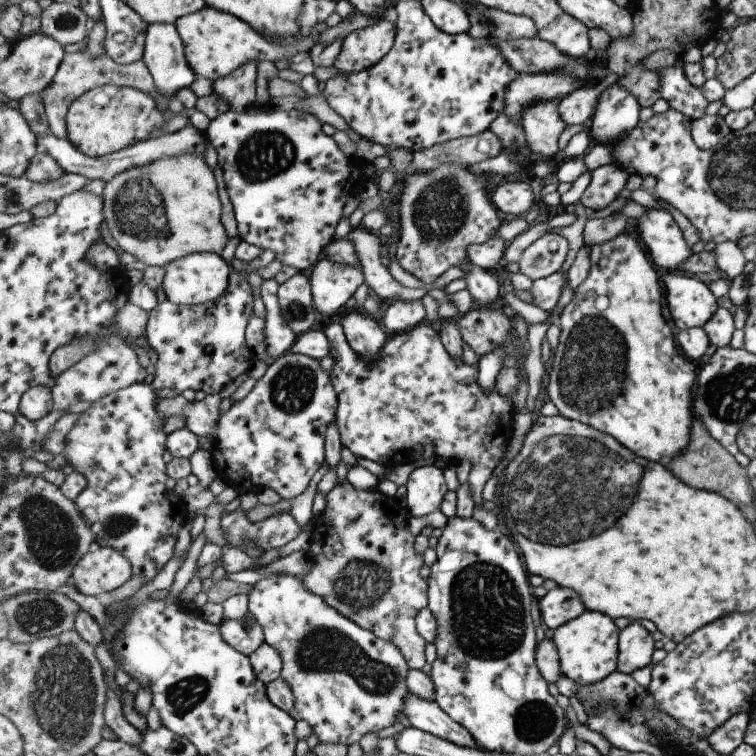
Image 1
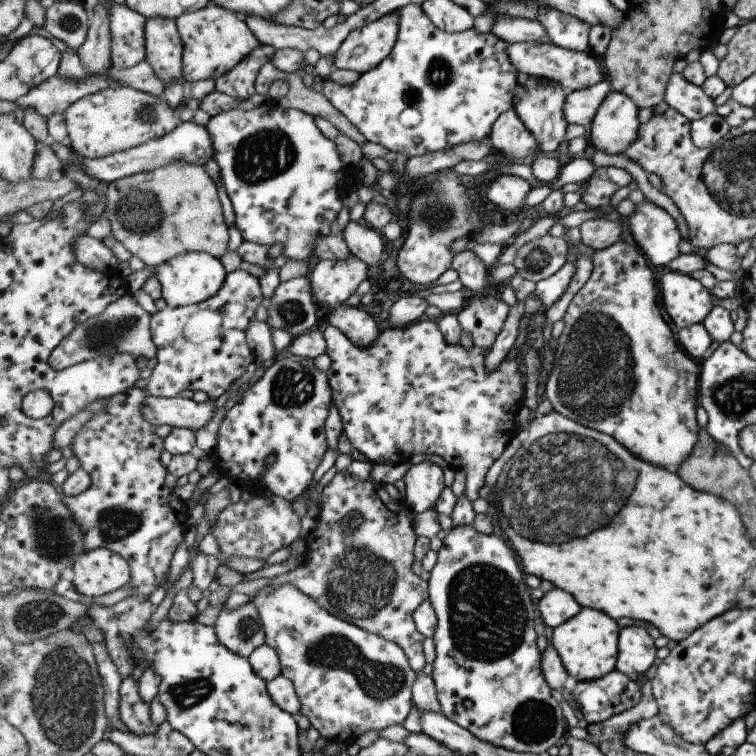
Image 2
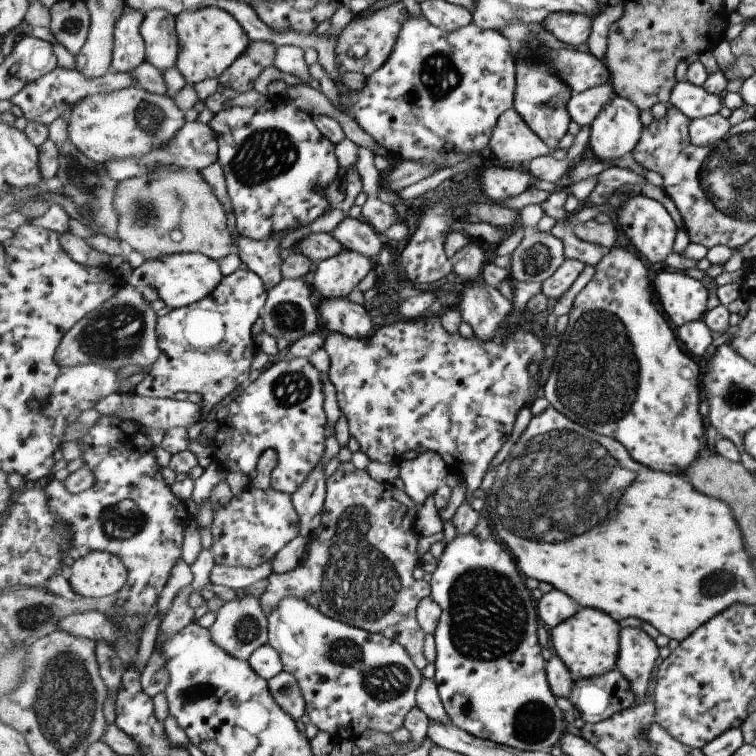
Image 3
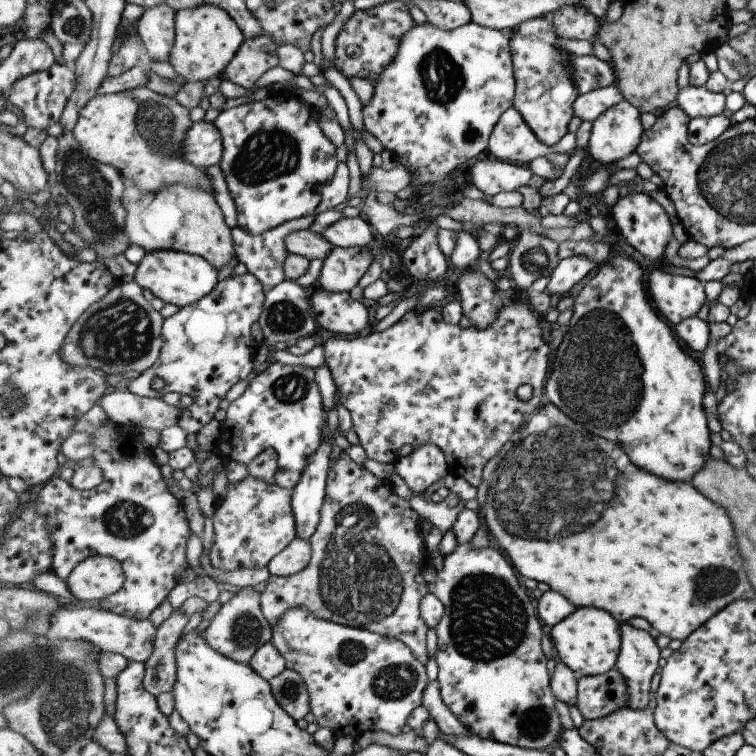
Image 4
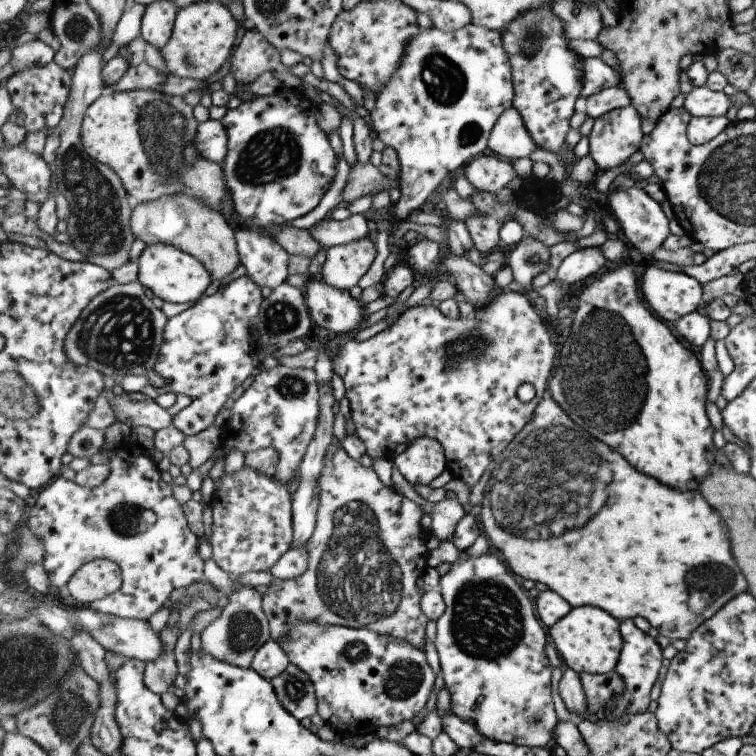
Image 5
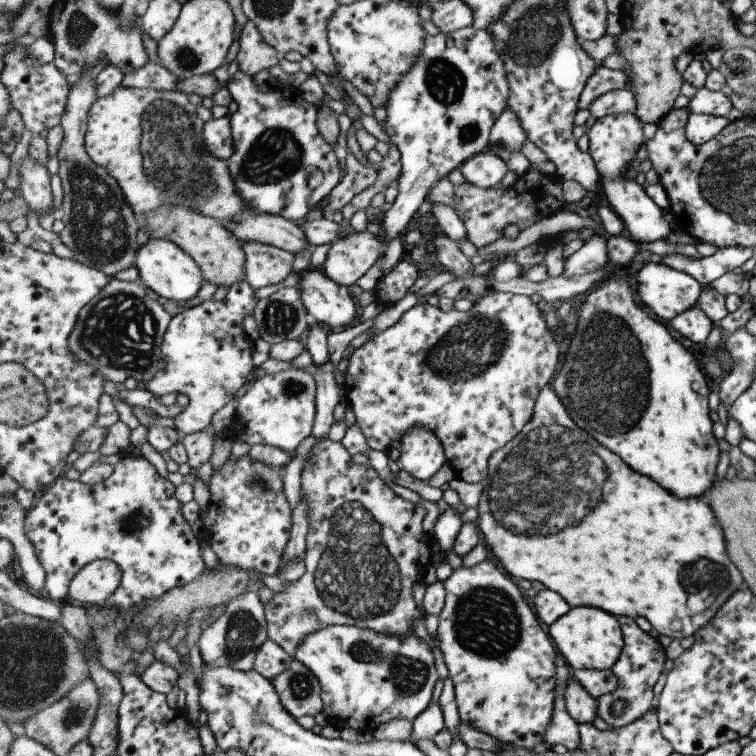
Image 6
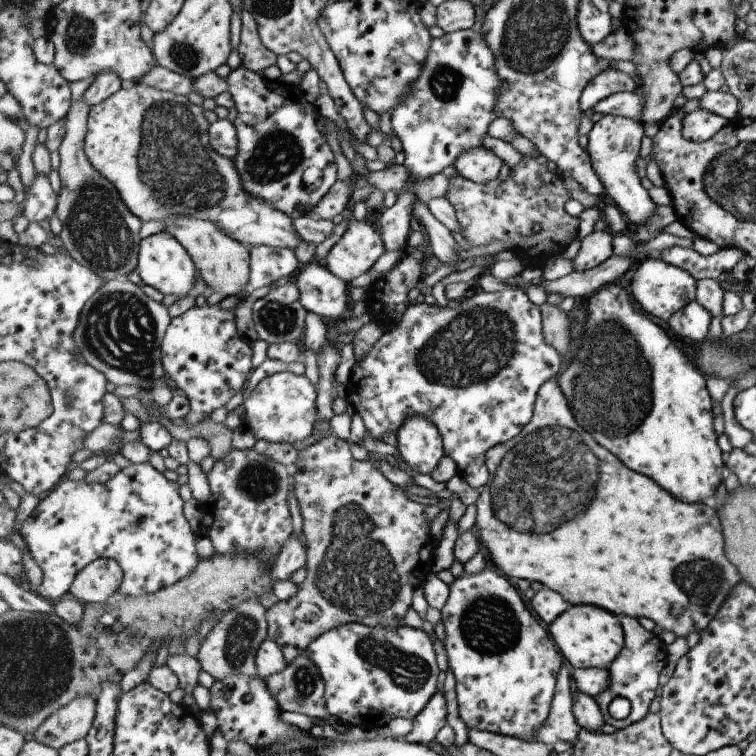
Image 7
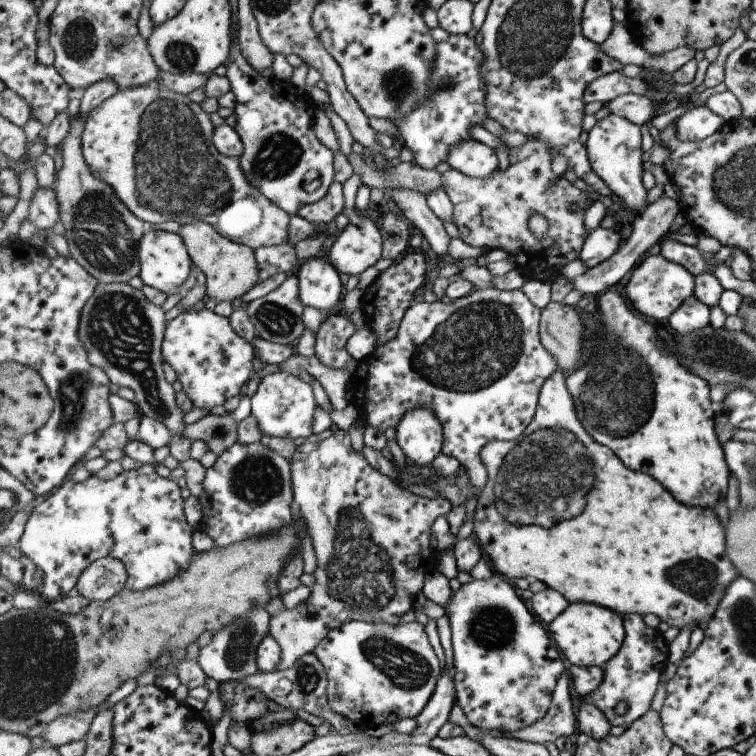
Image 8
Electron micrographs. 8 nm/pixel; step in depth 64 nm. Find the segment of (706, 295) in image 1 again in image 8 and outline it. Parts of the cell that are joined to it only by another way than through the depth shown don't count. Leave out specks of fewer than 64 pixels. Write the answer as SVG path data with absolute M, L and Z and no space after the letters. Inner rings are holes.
M660 250L648 254L634 268L624 285L632 307L643 316L651 316L651 318L657 316L657 320L669 319L687 298L695 295L696 288L694 274L691 274L685 266L667 260Z

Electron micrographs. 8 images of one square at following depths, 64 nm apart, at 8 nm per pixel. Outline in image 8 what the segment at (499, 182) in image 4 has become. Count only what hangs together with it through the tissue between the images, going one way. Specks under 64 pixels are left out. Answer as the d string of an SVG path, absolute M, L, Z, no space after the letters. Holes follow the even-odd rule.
M474 137L471 140L463 140L455 148L451 148L447 163L455 170L473 178L489 178L499 170L497 152Z

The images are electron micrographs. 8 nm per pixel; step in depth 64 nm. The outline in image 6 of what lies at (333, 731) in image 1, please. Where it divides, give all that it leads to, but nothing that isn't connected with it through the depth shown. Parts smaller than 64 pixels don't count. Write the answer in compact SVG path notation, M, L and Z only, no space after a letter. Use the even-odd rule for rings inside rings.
M334 625L304 639L294 653L295 659L307 666L319 680L324 703L322 714L338 730L352 728L373 735L379 726L395 719L414 722L430 708L435 684L439 682L433 650L413 632L411 635L389 635L362 627Z

